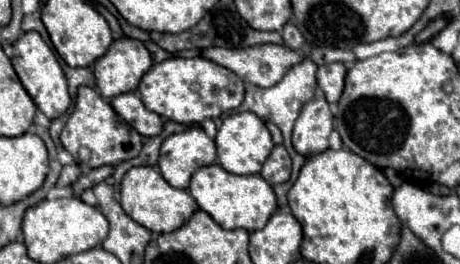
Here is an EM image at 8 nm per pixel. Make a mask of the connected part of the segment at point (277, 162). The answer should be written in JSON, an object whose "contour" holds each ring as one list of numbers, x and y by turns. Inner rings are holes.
{"contour":[[277,145,277,147,273,147,267,161,263,163,261,177,269,185,277,185,277,183,285,183,289,179,289,175,291,175,291,157,283,145]]}

